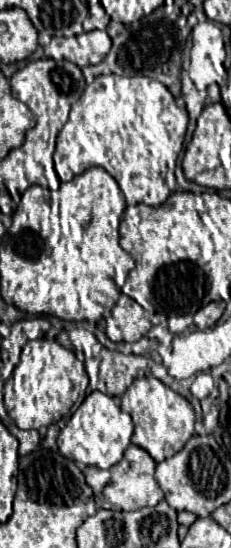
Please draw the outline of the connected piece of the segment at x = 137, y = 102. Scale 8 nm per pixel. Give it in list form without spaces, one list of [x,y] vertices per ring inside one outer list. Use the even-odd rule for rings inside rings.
[[[118,74],[98,76],[92,84],[86,86],[80,100],[72,104],[70,118],[62,128],[62,136],[58,134],[54,152],[56,174],[62,182],[70,182],[74,176],[88,170],[90,166],[102,166],[118,182],[122,194],[126,196],[128,206],[140,202],[148,206],[160,206],[174,192],[174,187],[169,184],[177,184],[175,169],[178,154],[182,152],[184,146],[186,126],[188,126],[186,108],[176,104],[176,98],[162,82],[148,76],[118,76]]]

